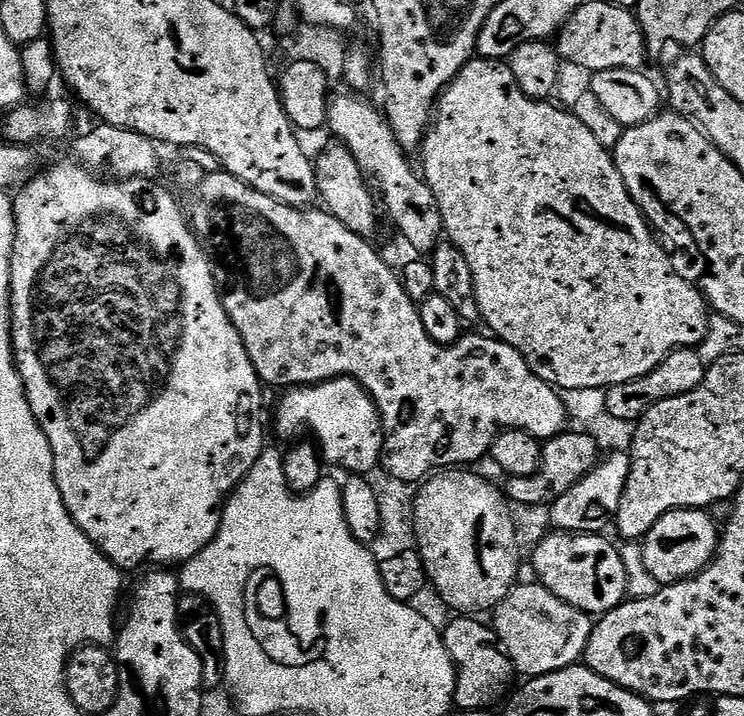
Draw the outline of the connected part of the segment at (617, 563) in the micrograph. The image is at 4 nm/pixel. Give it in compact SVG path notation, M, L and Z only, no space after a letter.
M553 531L531 549L535 579L550 594L570 606L599 618L624 603L628 596L627 574L616 544L603 540L600 534L573 534Z

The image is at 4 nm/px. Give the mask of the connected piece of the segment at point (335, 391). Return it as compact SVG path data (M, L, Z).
M339 376L307 388L285 391L275 405L276 432L287 442L303 437L309 428L316 435L314 444L323 463L348 472L367 474L381 463L384 454L384 427L372 395L356 380Z

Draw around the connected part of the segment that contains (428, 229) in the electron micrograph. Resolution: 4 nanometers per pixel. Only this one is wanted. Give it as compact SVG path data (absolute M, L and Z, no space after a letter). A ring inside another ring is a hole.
M344 90L344 93L342 93L341 96L333 95L328 101L328 122L326 125L327 131L332 131L333 134L336 135L333 137L335 137L335 139L339 141L339 143L344 144L348 147L348 149L350 150L350 154L354 154L354 162L358 162L358 166L360 167L360 169L363 170L365 177L367 177L367 179L371 181L371 183L375 185L375 187L376 184L378 187L380 187L380 192L378 191L378 196L379 199L382 201L383 211L386 213L386 216L386 211L388 211L389 218L392 219L394 223L396 223L396 228L398 231L401 232L402 235L404 235L405 242L408 243L414 251L416 251L413 253L431 254L431 252L435 250L436 245L441 243L442 233L444 232L444 223L442 222L442 218L440 217L440 211L438 210L438 202L434 198L434 194L430 190L430 186L427 184L427 182L425 182L423 175L421 175L421 173L417 171L417 169L416 172L414 169L412 169L412 164L410 161L408 161L411 160L409 153L405 152L404 147L398 142L398 138L394 138L394 130L388 124L387 119L385 119L385 117L382 115L381 109L377 107L377 105L375 108L375 106L372 104L363 104L363 102L360 100L363 99L357 98L355 95L353 95L351 91L348 90Z

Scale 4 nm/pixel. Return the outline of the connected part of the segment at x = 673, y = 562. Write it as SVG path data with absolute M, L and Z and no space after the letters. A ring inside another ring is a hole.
M675 508L673 512L662 514L658 522L643 537L646 569L657 579L661 586L677 584L680 580L689 580L701 570L707 568L716 550L720 546L721 529L716 528L707 511L698 508Z

